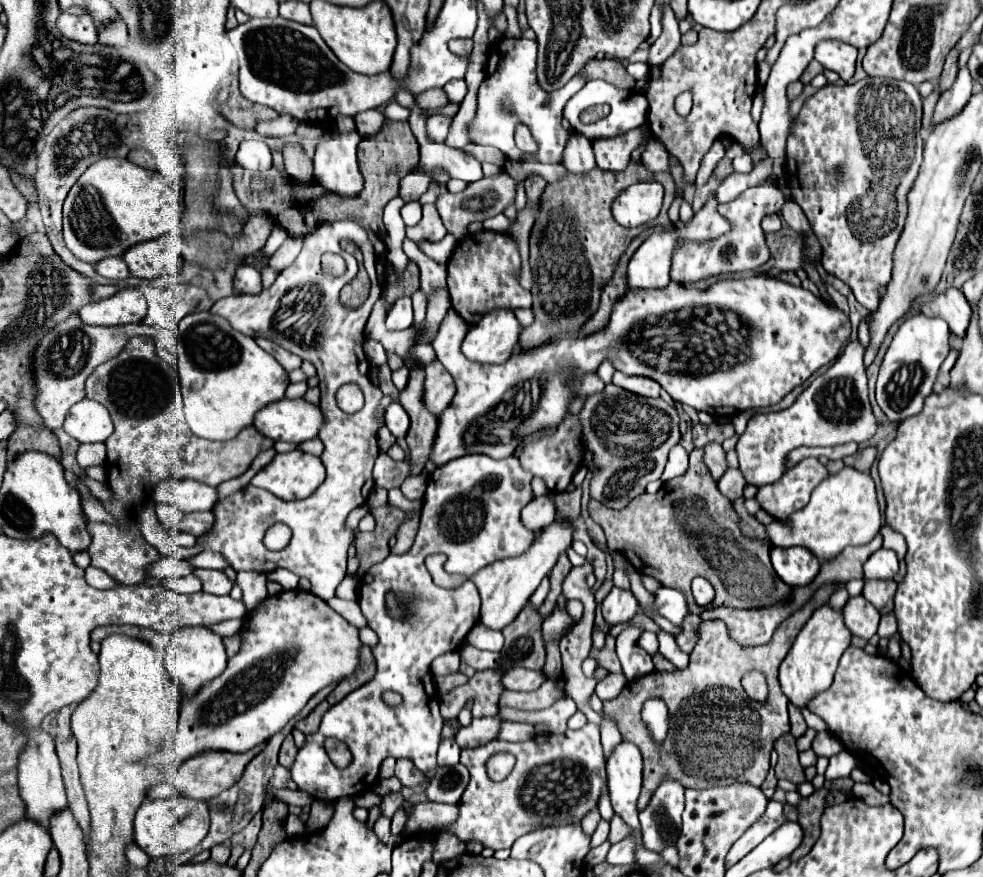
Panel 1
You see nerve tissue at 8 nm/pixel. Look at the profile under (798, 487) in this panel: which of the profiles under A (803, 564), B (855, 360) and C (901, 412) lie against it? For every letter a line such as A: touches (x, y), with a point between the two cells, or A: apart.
A: apart
B: touches (773, 482)
C: apart

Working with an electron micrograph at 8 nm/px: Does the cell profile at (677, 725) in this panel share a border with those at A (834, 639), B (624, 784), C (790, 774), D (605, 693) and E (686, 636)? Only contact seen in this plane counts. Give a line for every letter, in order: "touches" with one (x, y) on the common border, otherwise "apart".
A: touches (789, 650)
B: touches (642, 770)
C: touches (779, 738)
D: touches (617, 696)
E: touches (698, 638)

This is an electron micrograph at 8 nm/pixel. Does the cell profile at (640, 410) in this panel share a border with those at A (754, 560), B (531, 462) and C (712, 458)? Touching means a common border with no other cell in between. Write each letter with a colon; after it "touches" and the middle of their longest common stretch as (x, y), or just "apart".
A: touches (613, 508)
B: touches (581, 432)
C: apart

